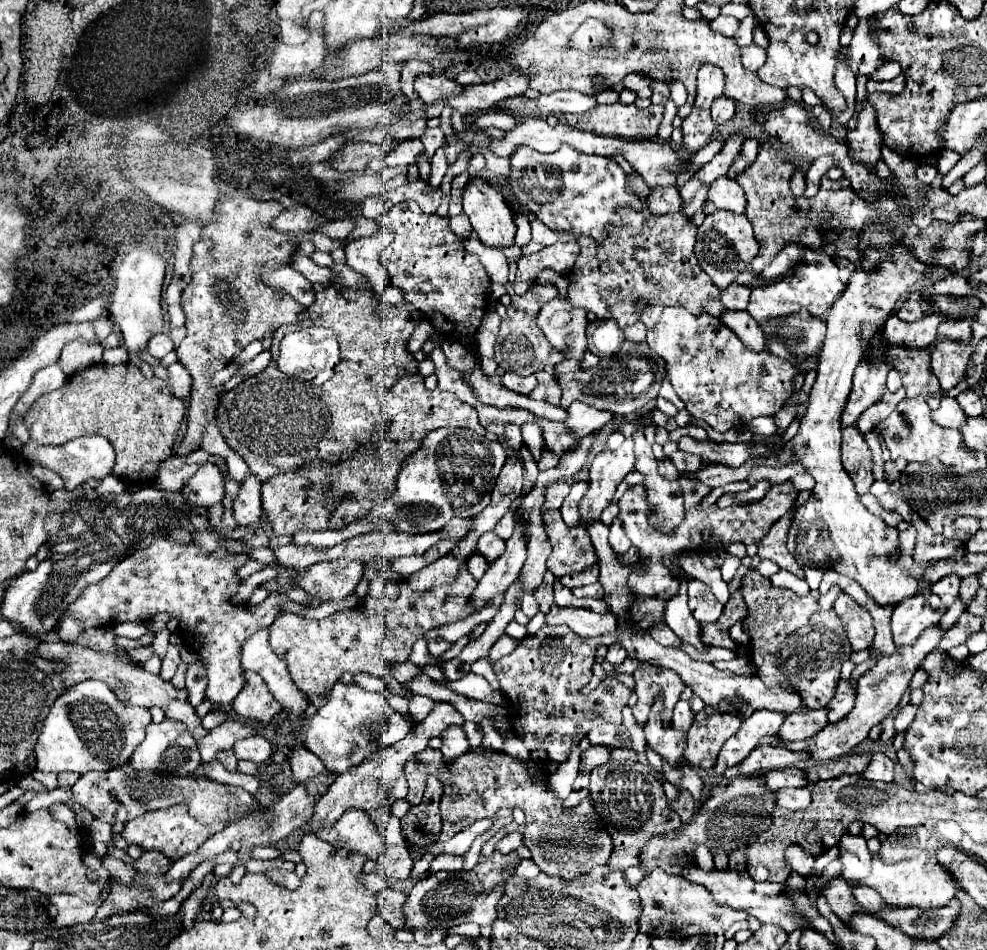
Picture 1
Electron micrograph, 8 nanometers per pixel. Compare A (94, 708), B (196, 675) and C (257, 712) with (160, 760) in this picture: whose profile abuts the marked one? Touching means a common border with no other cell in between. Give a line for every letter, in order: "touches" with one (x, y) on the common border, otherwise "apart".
A: touches (139, 744)
B: apart
C: apart

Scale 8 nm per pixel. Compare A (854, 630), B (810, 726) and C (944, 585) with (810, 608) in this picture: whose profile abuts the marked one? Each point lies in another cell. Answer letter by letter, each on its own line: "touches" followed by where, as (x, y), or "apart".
A: touches (843, 628)
B: touches (812, 707)
C: apart

